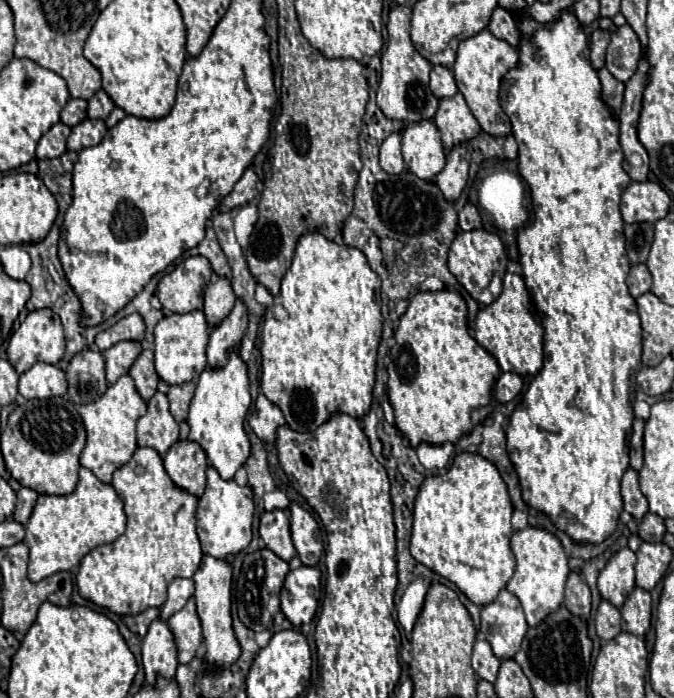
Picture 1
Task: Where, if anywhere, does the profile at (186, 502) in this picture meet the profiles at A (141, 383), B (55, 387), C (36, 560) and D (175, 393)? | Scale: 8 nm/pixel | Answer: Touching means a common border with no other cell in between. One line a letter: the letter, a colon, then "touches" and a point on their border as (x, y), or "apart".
A: apart
B: apart
C: touches (118, 537)
D: apart

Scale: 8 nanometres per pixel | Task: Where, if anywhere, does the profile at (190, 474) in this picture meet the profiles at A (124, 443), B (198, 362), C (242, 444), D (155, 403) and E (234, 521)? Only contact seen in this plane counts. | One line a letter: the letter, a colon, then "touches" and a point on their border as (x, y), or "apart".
A: apart
B: apart
C: touches (202, 450)
D: touches (170, 447)
E: touches (206, 483)

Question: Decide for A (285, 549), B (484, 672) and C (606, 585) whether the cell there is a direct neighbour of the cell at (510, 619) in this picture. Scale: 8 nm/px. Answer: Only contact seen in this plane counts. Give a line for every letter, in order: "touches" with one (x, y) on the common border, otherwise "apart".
A: apart
B: touches (491, 648)
C: apart

